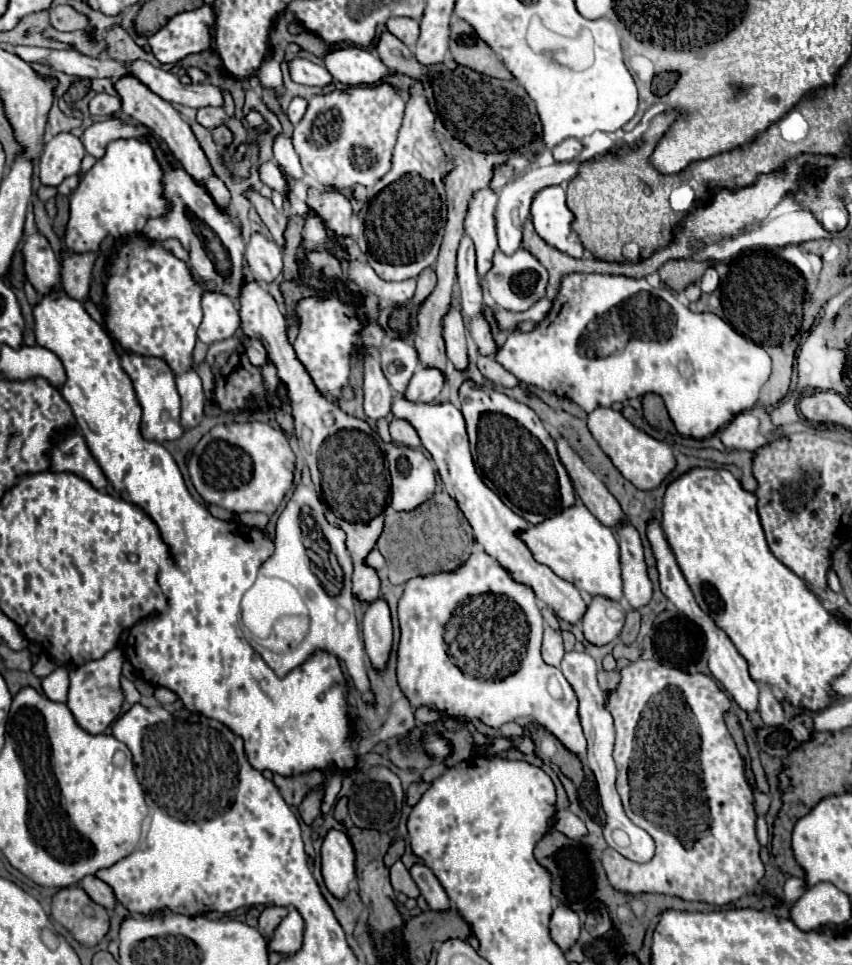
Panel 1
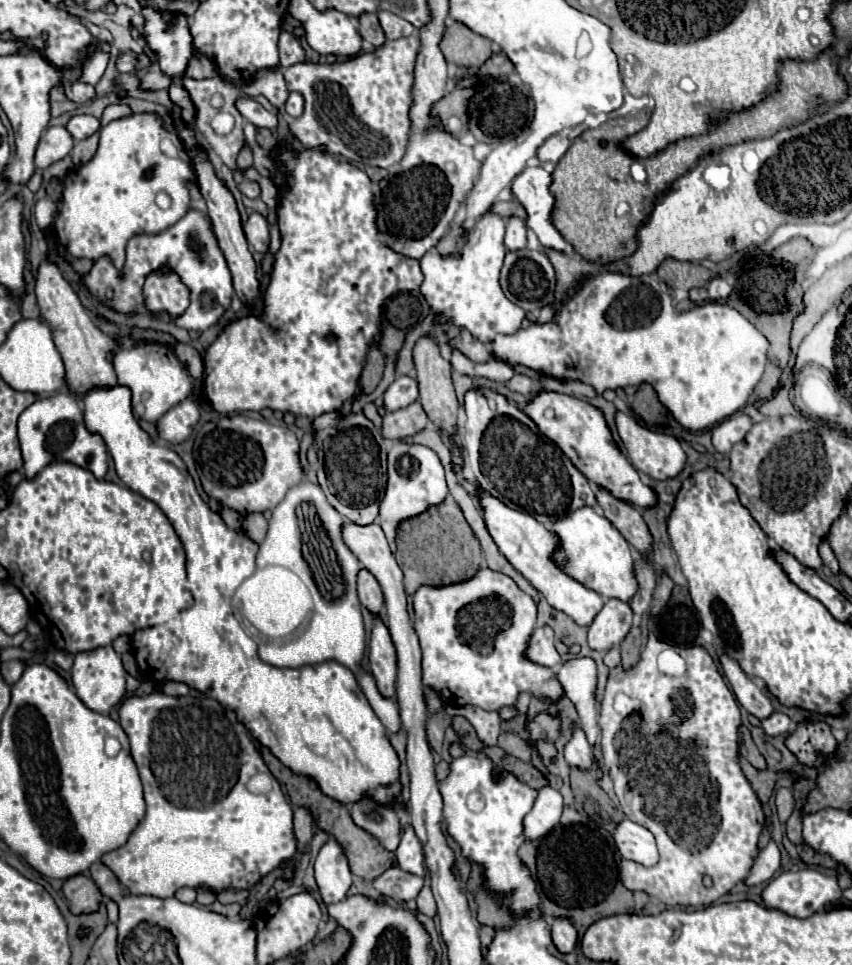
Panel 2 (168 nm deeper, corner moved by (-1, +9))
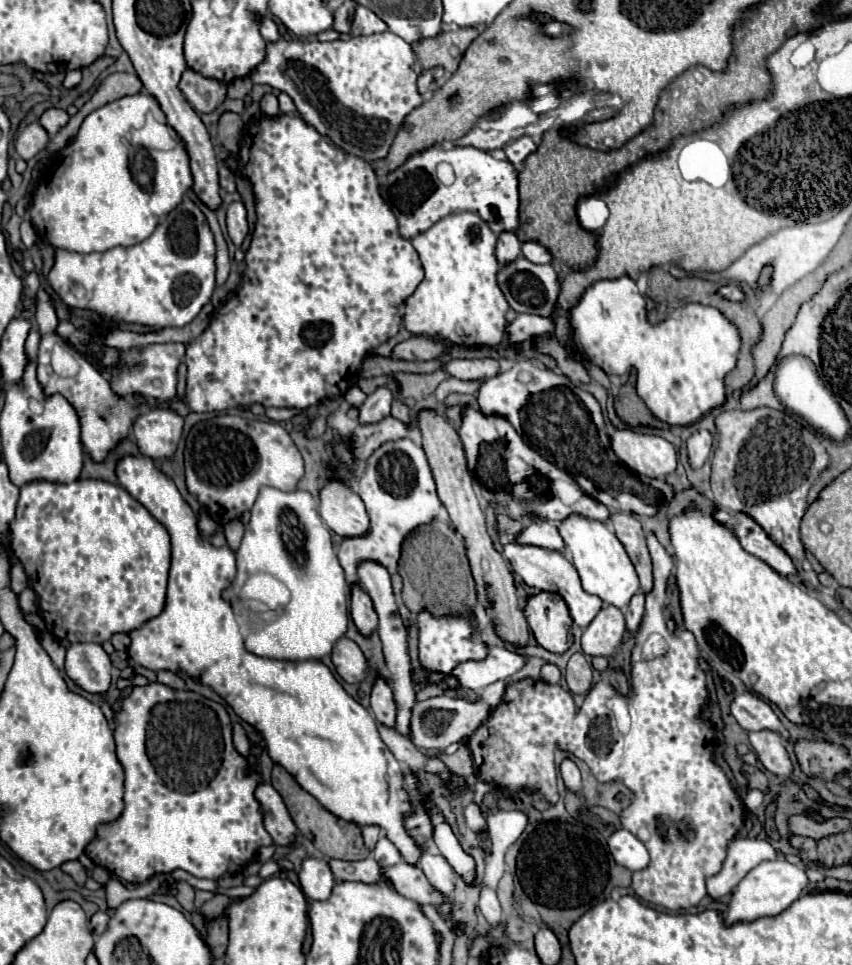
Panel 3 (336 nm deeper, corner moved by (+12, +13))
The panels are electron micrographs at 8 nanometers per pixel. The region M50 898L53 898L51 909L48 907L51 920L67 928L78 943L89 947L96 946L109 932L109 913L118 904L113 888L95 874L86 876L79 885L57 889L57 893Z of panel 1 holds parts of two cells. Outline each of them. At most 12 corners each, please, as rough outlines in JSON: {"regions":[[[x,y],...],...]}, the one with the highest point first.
{"regions":[[[95,874],[79,885],[109,913],[118,902],[113,888]],[[80,885],[57,889],[51,920],[78,943],[96,946],[109,932],[108,910]]]}

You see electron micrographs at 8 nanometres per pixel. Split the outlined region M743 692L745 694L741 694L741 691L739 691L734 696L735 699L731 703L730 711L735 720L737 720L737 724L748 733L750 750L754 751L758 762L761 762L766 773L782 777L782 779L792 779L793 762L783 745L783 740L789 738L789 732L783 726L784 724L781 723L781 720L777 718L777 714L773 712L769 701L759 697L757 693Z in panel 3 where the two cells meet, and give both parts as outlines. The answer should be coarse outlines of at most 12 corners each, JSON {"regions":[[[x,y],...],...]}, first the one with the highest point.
{"regions":[[[737,692],[730,711],[746,732],[789,732],[770,702],[757,693]],[[748,732],[769,775],[792,779],[793,762],[776,732]]]}

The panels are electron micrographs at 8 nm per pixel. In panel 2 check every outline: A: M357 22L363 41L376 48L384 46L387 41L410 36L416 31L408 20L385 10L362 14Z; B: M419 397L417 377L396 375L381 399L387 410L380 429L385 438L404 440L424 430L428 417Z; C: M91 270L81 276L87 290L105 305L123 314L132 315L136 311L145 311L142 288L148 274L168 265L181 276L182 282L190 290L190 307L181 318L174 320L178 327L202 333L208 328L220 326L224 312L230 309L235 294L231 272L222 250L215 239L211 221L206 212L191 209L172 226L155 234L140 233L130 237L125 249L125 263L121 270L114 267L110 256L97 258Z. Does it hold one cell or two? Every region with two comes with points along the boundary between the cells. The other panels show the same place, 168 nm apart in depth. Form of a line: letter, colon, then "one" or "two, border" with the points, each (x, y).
A: two, border (377, 13), (378, 21), (387, 40)
B: two, border (418, 401), (416, 400), (408, 405), (387, 412)
C: one

